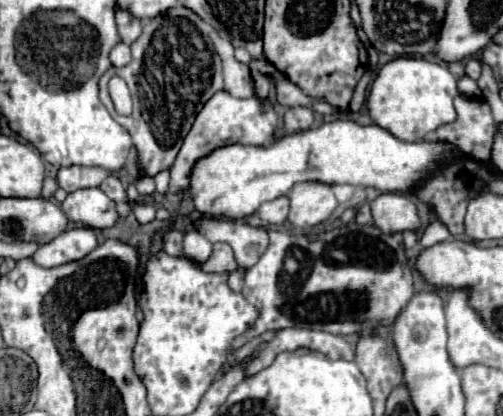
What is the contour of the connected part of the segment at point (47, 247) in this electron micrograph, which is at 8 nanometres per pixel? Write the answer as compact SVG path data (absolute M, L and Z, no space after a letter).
M76 226L76 228L68 228L66 232L56 236L52 242L40 246L32 258L36 260L36 264L44 268L52 268L52 266L74 262L74 260L82 260L96 246L98 246L96 230L86 226Z

